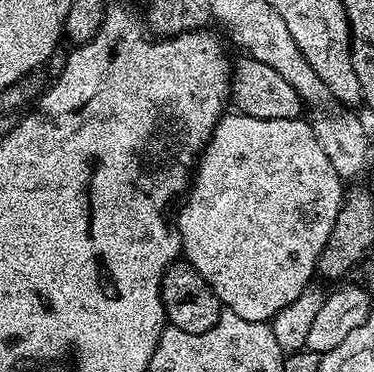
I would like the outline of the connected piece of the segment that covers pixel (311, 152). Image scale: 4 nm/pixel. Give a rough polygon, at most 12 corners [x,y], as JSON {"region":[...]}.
{"region":[[225,112],[174,217],[257,323],[309,288],[345,182],[307,120]]}

